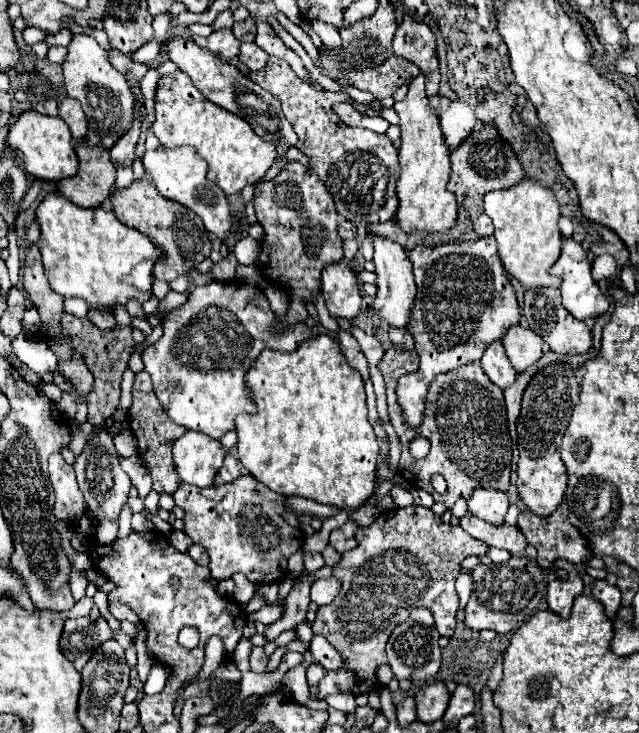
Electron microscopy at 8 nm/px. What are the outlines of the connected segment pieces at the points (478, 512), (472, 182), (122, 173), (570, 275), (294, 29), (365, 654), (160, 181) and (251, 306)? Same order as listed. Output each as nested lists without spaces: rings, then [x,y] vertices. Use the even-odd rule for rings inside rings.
[[[476,488],[468,500],[468,512],[492,524],[502,524],[506,510],[508,510],[506,494],[494,488]]]
[[[482,124],[476,132],[470,132],[470,136],[452,152],[450,158],[452,158],[452,178],[448,182],[448,190],[456,194],[458,204],[468,212],[474,232],[478,236],[492,236],[494,224],[492,220],[488,220],[488,214],[484,212],[482,198],[490,190],[510,188],[512,184],[524,178],[524,168],[518,156],[510,150],[508,142],[500,140],[500,134],[496,132],[494,124]],[[504,148],[508,148],[508,152],[504,152]]]
[[[120,166],[118,174],[116,174],[116,188],[126,188],[126,186],[132,184],[132,180],[134,180],[132,168],[130,166]]]
[[[564,238],[562,244],[562,256],[558,258],[558,262],[550,268],[552,274],[562,276],[562,304],[568,312],[572,312],[572,316],[576,316],[578,320],[588,320],[588,318],[596,318],[600,314],[604,314],[608,310],[608,298],[604,296],[604,292],[598,288],[596,280],[590,274],[590,260],[588,260],[588,252],[584,250],[584,246],[580,242],[576,242],[574,238]]]
[[[282,12],[276,13],[279,23],[288,31],[306,50],[312,60],[317,58],[316,47],[312,43],[311,38],[301,29],[300,26],[291,22]]]
[[[422,506],[394,508],[388,512],[382,512],[370,526],[360,528],[356,532],[356,540],[358,540],[358,546],[350,552],[344,552],[342,560],[336,564],[336,570],[334,570],[336,578],[342,582],[338,596],[330,604],[318,608],[316,620],[312,624],[314,634],[324,634],[326,640],[344,658],[342,670],[328,672],[324,680],[320,682],[320,692],[318,692],[320,700],[336,692],[370,694],[372,690],[376,690],[378,688],[378,682],[374,676],[376,668],[388,662],[384,656],[386,654],[384,646],[394,626],[406,622],[414,608],[428,608],[434,614],[434,622],[436,622],[440,636],[450,638],[454,634],[456,612],[460,608],[454,580],[462,572],[462,560],[470,554],[486,554],[490,548],[488,544],[466,534],[460,526],[444,524],[440,516],[436,516],[430,508],[422,508]]]
[[[186,146],[186,148],[176,148],[176,150],[166,150],[166,148],[148,150],[144,154],[144,168],[152,176],[156,188],[160,190],[162,196],[176,200],[176,202],[184,204],[186,208],[190,208],[192,212],[196,212],[202,218],[206,230],[212,232],[214,236],[218,236],[220,240],[226,240],[230,236],[232,210],[228,204],[228,196],[224,192],[220,192],[220,188],[216,188],[216,184],[212,184],[206,178],[206,162],[196,154],[194,148]]]
[[[212,280],[206,286],[194,288],[188,294],[188,300],[180,308],[174,308],[162,318],[162,328],[164,328],[162,338],[142,354],[144,370],[150,374],[158,402],[162,404],[170,420],[186,426],[188,430],[204,432],[206,436],[220,440],[226,432],[234,430],[234,418],[238,414],[244,412],[252,414],[256,408],[246,392],[244,374],[248,372],[256,356],[264,348],[292,352],[300,342],[312,336],[312,330],[304,322],[282,328],[280,332],[274,330],[274,324],[276,324],[276,314],[272,312],[270,302],[266,294],[254,284],[246,284],[242,280],[230,280],[230,282]]]

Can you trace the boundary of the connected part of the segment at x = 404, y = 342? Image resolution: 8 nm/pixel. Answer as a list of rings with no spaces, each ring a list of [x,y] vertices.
[[[390,328],[390,340],[400,346],[400,348],[414,348],[414,340],[412,340],[412,334],[406,330],[406,328]]]

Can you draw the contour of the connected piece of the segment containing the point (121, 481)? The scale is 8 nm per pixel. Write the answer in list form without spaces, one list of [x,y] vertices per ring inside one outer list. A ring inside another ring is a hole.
[[[102,432],[98,438],[88,440],[82,454],[74,462],[74,470],[76,470],[78,486],[84,494],[84,500],[86,500],[86,506],[88,506],[88,512],[92,514],[92,518],[98,522],[118,520],[124,504],[128,502],[132,482],[130,482],[130,476],[118,464],[118,454],[114,450],[114,444],[112,444],[112,438],[108,432]]]

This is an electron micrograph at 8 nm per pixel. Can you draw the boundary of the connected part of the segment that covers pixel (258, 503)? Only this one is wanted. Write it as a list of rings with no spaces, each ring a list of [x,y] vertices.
[[[250,474],[212,488],[180,484],[174,492],[174,502],[186,512],[184,532],[206,548],[210,556],[208,568],[214,580],[224,580],[234,572],[242,572],[254,584],[280,582],[278,578],[288,574],[286,564],[290,554],[294,554],[304,540],[282,516],[290,512],[286,498],[266,488]]]

